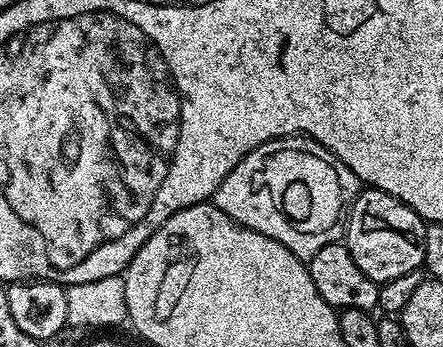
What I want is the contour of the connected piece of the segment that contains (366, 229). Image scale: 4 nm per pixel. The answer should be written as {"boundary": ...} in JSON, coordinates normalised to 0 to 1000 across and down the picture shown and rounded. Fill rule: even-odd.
{"boundary":[[[847,545],[815,548],[795,582],[781,646],[781,709],[799,764],[853,821],[957,769],[959,640],[898,568]]]}

